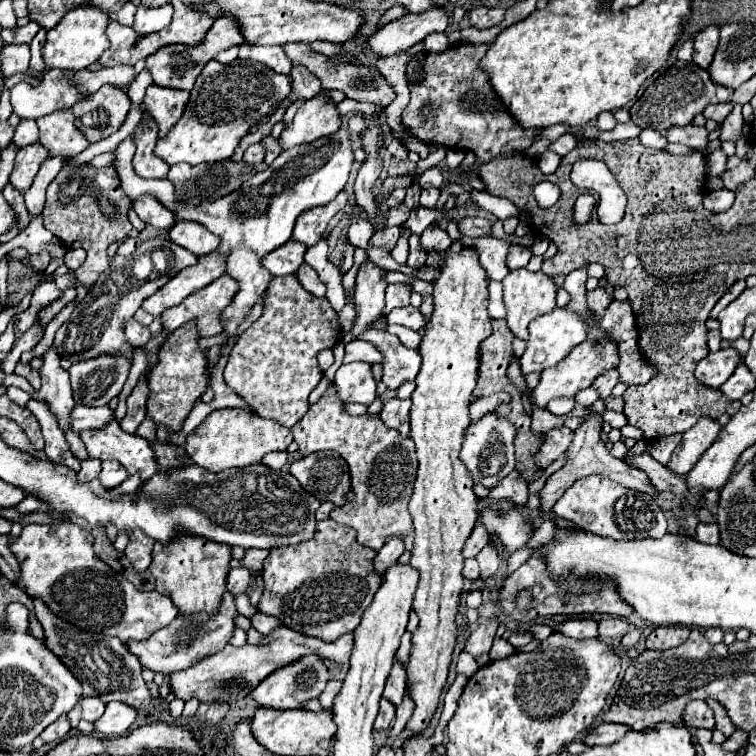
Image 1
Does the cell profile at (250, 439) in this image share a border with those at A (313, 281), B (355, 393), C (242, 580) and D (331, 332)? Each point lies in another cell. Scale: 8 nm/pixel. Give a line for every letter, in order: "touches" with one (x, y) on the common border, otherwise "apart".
A: apart
B: apart
C: apart
D: touches (271, 419)

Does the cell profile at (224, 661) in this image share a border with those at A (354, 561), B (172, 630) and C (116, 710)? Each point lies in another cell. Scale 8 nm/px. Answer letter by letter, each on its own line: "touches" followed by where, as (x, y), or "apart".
A: touches (315, 636)
B: touches (199, 660)
C: apart

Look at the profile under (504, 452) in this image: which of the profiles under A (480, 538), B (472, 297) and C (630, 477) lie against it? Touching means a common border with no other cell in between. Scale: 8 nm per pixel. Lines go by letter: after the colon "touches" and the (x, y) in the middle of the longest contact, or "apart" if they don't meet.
A: apart
B: touches (460, 457)
C: apart

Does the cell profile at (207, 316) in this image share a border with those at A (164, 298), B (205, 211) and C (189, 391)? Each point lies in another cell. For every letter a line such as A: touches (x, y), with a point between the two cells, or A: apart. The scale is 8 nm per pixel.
A: touches (192, 292)
B: touches (231, 300)
C: touches (187, 322)

